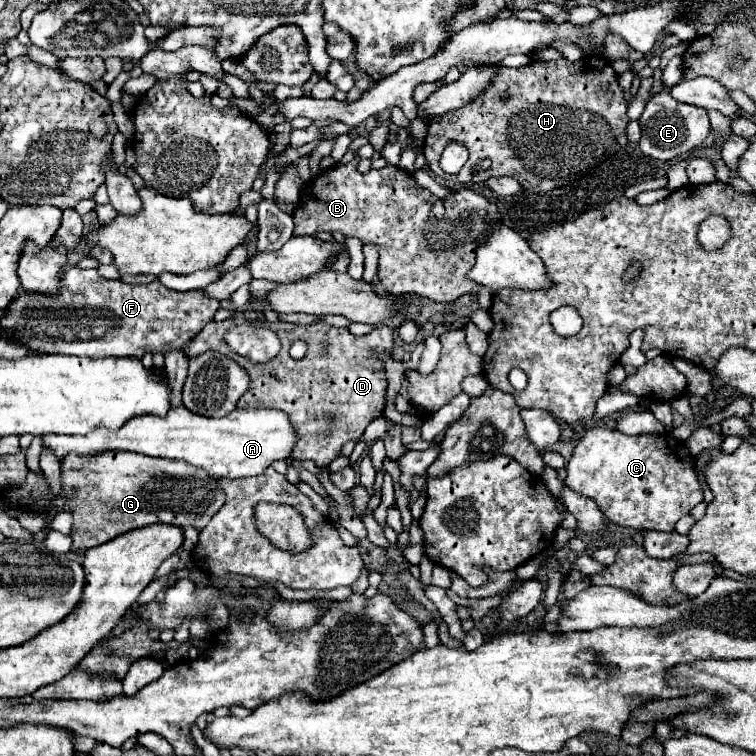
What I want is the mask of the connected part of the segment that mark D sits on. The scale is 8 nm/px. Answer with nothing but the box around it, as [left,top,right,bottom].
[238,322,392,468]

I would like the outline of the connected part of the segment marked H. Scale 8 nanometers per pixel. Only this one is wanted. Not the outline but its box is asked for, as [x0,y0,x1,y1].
[424,56,628,194]

